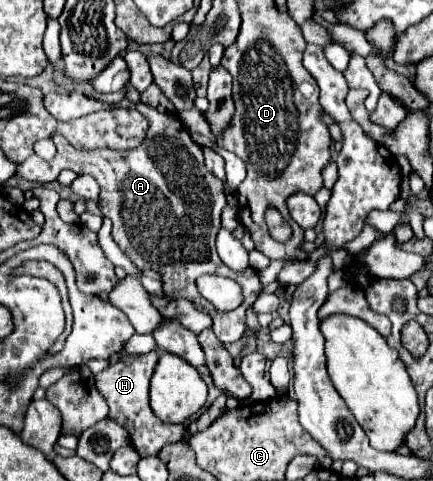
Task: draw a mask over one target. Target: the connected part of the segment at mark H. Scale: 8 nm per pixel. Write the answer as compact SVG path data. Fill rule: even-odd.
M154 349L144 355L130 355L124 361L110 365L108 369L104 369L102 373L96 375L96 387L106 397L108 407L110 407L108 417L112 421L120 423L130 433L130 443L142 457L158 455L158 451L164 445L180 441L186 433L184 425L164 423L152 413L152 407L148 403L148 387L150 387L150 379L152 379L156 363L158 363L158 351Z

